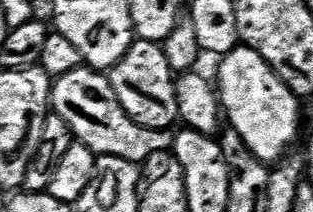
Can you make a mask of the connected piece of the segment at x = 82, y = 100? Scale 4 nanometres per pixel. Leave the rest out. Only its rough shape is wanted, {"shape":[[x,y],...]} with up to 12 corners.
{"shape":[[102,73],[52,81],[52,115],[76,143],[138,166],[174,133],[139,126]]}

